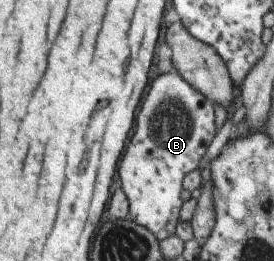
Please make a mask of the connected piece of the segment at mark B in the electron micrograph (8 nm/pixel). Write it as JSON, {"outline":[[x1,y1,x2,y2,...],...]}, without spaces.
{"outline":[[176,69,153,79,145,97,117,175,129,202,129,218,163,241,176,233,184,203,181,200,183,180,189,172,198,169,217,133,215,109,213,101,193,89]]}

